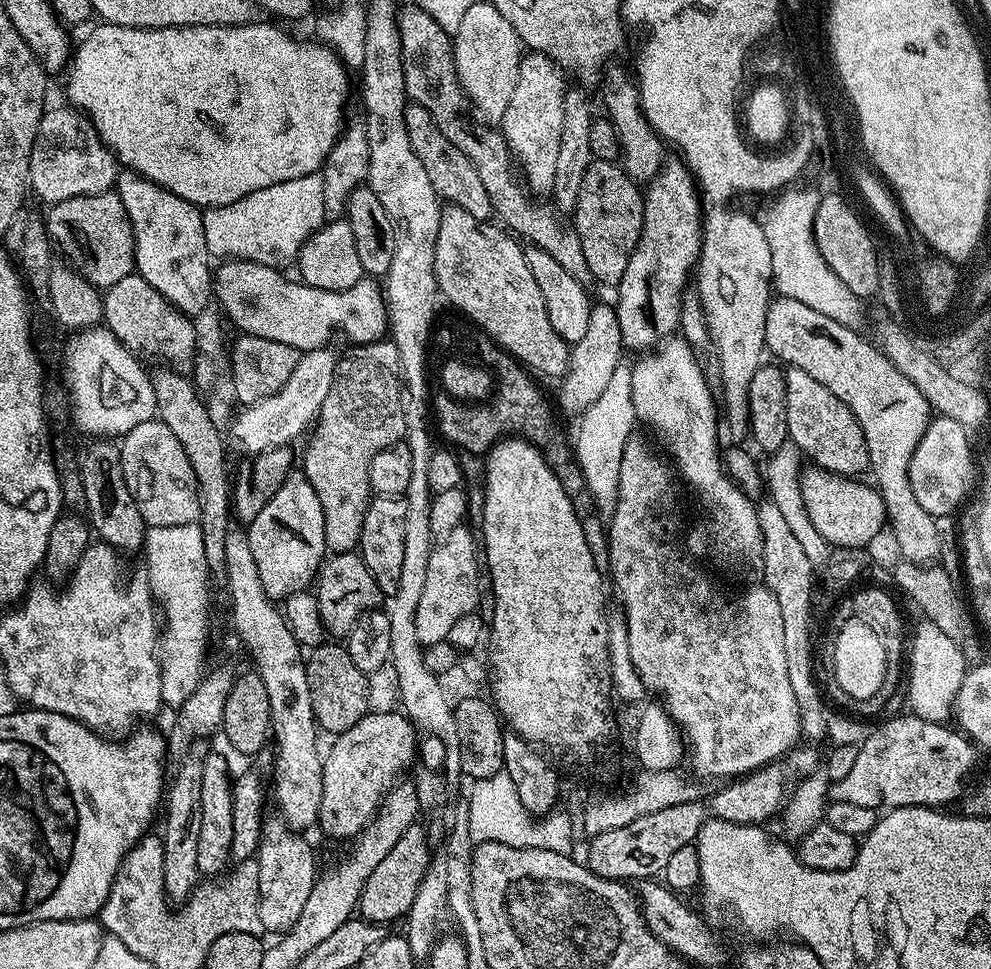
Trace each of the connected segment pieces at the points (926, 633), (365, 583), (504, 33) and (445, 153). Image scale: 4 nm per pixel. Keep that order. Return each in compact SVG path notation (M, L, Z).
M920 622L916 637L910 640L910 663L908 668L908 704L913 713L935 724L951 721L954 716L956 695L964 681L966 663L961 645L955 644L938 626Z
M355 551L337 552L325 559L314 581L314 595L325 633L332 638L347 637L363 612L379 609L382 604L382 593L378 582L374 582L374 574L366 570L366 562Z
M479 2L467 10L462 17L454 35L451 37L452 60L456 68L457 82L471 111L477 112L479 119L489 126L499 125L500 119L506 114L506 106L510 106L510 94L514 94L514 86L518 82L518 70L522 59L522 45L514 26L506 22L502 14L490 2Z
M408 102L404 108L406 131L409 134L410 146L413 147L414 154L422 162L423 169L426 170L427 177L430 178L430 185L436 191L441 201L460 206L466 210L466 214L474 214L474 218L481 222L488 222L493 219L494 213L490 194L486 194L486 189L482 187L482 178L478 178L478 170L474 170L474 162L434 126L434 118L430 118L430 110L426 106Z

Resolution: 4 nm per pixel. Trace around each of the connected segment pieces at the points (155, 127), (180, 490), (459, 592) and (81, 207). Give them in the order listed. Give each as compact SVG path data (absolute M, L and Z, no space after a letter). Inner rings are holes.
M97 23L97 28L77 48L75 45L71 53L66 69L68 81L64 84L65 90L68 91L67 103L92 121L98 139L113 152L123 167L125 164L129 168L129 173L144 176L150 182L170 190L170 194L178 194L178 198L184 198L186 202L201 210L230 206L230 202L238 202L238 198L254 194L254 190L278 186L278 182L290 182L294 178L317 175L342 131L340 119L344 116L343 104L348 100L349 69L336 52L323 43L303 44L302 41L287 36L282 29L264 23L239 24L229 28L131 28Z
M158 418L140 422L121 437L119 445L123 477L145 525L180 526L199 521L197 478L182 444L165 423Z
M459 526L450 530L433 547L430 554L430 566L426 566L426 583L422 589L422 598L418 598L418 608L414 614L414 626L421 645L427 646L434 642L442 642L448 639L450 629L454 622L466 614L477 611L479 594L477 591L478 576L482 571L481 561L478 559L478 540L474 537L473 529L468 526Z
M109 190L102 194L90 194L78 198L66 198L66 202L51 205L46 212L48 239L58 249L65 261L86 282L107 290L121 278L133 275L134 234L126 210L120 201L119 191Z

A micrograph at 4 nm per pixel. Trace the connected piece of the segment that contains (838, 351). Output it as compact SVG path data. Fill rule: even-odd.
M777 295L768 306L768 321L764 331L766 348L772 352L785 365L806 370L810 378L815 378L817 382L822 382L830 394L835 394L837 398L842 398L858 418L858 426L862 426L862 434L866 438L868 447L868 466L871 475L876 475L874 487L880 493L884 503L884 514L887 523L892 528L892 536L896 539L896 544L900 547L900 552L905 561L910 564L928 566L940 555L940 542L938 533L935 530L935 516L931 516L922 506L918 506L918 498L914 498L914 486L910 486L910 458L914 458L914 450L918 450L918 442L926 434L930 423L930 409L922 390L902 374L890 361L884 357L883 351L875 343L863 340L855 327L840 325L834 318L826 314L820 314L817 310L804 302L795 301L794 298Z

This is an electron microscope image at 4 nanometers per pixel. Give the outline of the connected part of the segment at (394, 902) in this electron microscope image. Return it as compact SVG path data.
M414 823L398 838L394 850L374 866L374 874L366 878L366 886L360 895L358 912L363 919L370 923L388 926L391 920L407 917L408 911L412 909L414 894L418 894L418 886L426 874L430 863L430 837L419 823Z

